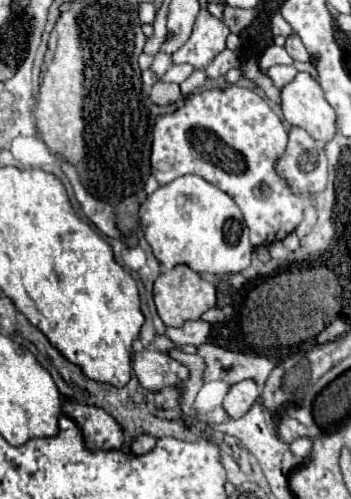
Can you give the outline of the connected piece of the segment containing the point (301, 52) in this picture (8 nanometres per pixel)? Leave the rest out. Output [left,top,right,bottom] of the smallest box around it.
[286,33,310,61]

